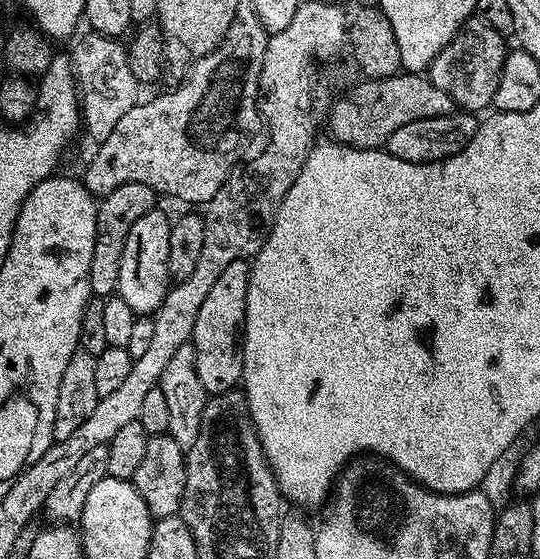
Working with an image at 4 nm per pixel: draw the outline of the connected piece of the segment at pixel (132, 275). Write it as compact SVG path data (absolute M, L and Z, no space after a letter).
M161 208L148 211L132 229L128 231L128 240L124 244L124 256L120 260L120 280L117 297L132 308L136 316L153 316L162 307L164 296L169 292L172 279L168 272L168 232L171 219Z

